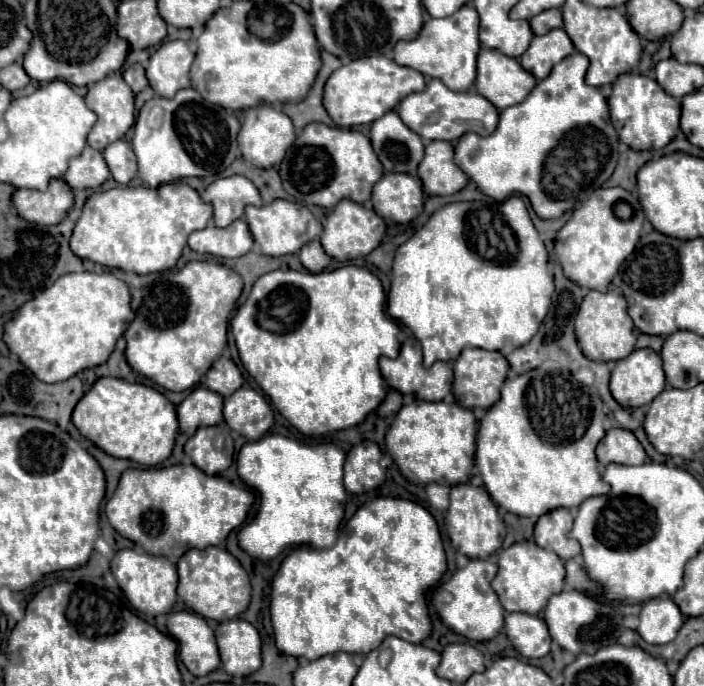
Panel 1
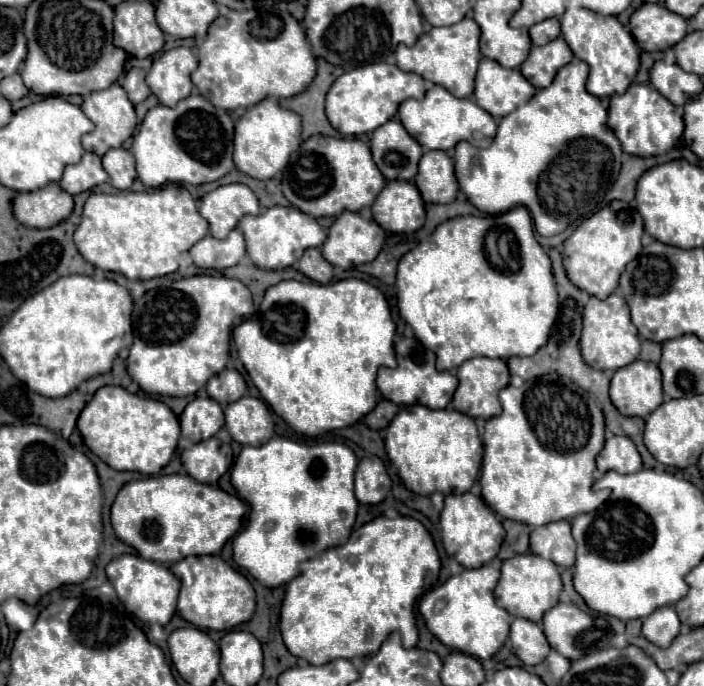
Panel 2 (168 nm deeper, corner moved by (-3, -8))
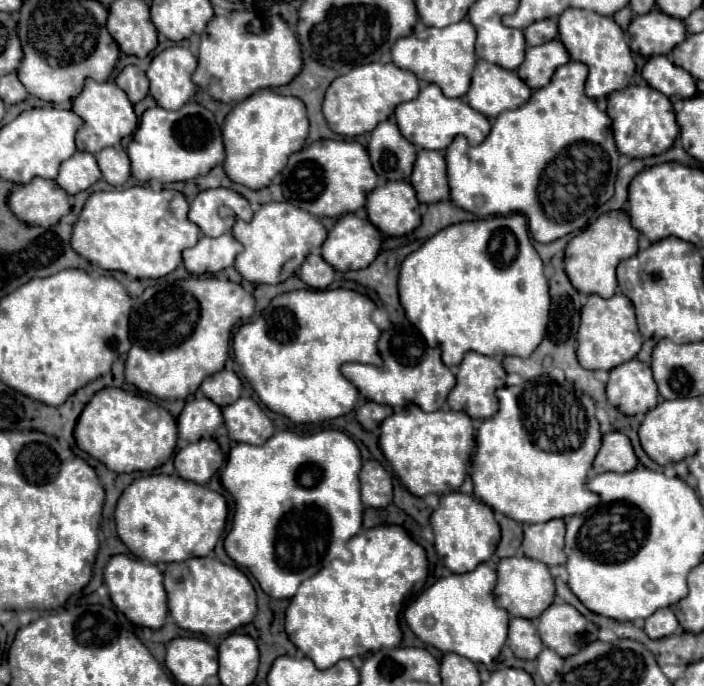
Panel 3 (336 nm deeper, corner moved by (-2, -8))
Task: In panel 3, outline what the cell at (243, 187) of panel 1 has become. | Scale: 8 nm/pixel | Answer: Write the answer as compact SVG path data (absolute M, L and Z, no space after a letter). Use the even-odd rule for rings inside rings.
M206 189L192 201L188 217L206 237L220 237L232 231L236 217L250 221L252 209L250 203L232 189Z

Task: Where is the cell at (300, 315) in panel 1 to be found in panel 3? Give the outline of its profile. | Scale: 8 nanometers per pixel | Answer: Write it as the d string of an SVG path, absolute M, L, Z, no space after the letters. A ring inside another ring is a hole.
M296 289L282 293L270 301L256 321L240 325L234 333L232 347L236 363L270 411L280 413L294 423L322 423L336 419L350 413L360 397L358 389L342 375L340 367L350 361L376 367L382 365L376 345L382 331L372 321L374 311L376 303L368 295L352 289Z

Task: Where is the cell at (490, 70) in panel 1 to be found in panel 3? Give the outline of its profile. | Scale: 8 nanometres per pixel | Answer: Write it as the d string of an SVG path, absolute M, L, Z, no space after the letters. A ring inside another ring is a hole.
M484 59L476 61L468 103L488 119L496 119L502 111L518 109L532 95L532 89L516 77L516 71L502 69Z

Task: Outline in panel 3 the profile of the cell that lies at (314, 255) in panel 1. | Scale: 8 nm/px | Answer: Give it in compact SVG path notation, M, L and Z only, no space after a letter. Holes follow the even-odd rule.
M310 253L306 257L298 275L312 289L326 289L334 281L334 269L318 253Z

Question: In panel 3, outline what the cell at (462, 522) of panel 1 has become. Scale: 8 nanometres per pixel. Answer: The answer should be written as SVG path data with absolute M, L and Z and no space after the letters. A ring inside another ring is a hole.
M458 491L440 497L440 507L432 513L430 525L436 535L434 547L452 573L466 573L476 569L478 563L488 561L500 541L500 525L496 523L492 509L472 495Z

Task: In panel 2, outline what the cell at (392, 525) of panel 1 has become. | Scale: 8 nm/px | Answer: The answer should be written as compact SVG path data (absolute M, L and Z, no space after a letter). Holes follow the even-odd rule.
M377 517L363 527L355 529L345 545L331 547L323 557L301 565L301 575L287 585L287 593L281 605L281 635L287 649L311 665L325 665L335 659L353 659L355 655L377 653L389 633L401 633L401 645L405 649L415 647L417 627L413 607L415 601L437 583L439 555L429 531L411 517Z

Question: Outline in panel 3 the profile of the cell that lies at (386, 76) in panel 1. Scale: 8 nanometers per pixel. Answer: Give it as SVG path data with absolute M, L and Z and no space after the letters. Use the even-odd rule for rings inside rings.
M394 63L358 65L350 73L332 81L326 91L322 113L334 133L356 137L372 131L380 121L386 121L394 113L396 105L412 101L412 97L418 97L418 91L418 77L406 69L396 67Z

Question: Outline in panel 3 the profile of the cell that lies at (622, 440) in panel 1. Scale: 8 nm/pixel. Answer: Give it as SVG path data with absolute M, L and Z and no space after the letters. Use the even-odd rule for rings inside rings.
M606 433L602 437L602 447L594 459L594 471L596 473L606 473L606 471L616 471L616 473L626 473L636 469L638 459L634 455L630 439L620 433Z

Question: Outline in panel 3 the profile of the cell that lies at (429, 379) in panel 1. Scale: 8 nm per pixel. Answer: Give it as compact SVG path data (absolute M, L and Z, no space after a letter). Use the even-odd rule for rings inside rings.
M410 323L396 325L392 329L382 331L378 341L380 355L384 359L382 367L362 365L362 363L346 363L342 365L342 373L350 379L364 399L386 403L386 405L408 405L414 403L424 411L436 411L446 403L450 389L456 383L452 371L442 363L440 349L428 347L424 337Z

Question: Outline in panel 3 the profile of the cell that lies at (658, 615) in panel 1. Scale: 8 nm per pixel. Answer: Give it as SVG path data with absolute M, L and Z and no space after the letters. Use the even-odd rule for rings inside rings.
M664 607L664 609L658 609L654 615L650 615L644 623L644 631L650 639L660 639L660 637L668 637L672 635L674 631L678 629L678 621L676 621L676 615Z

